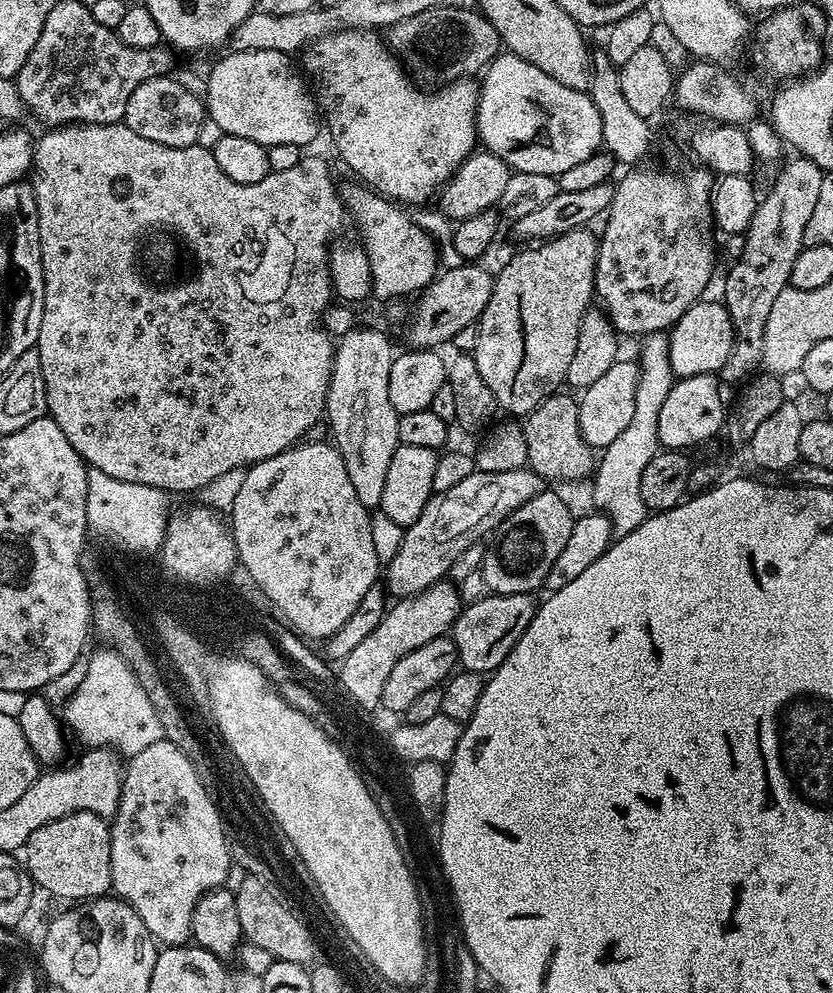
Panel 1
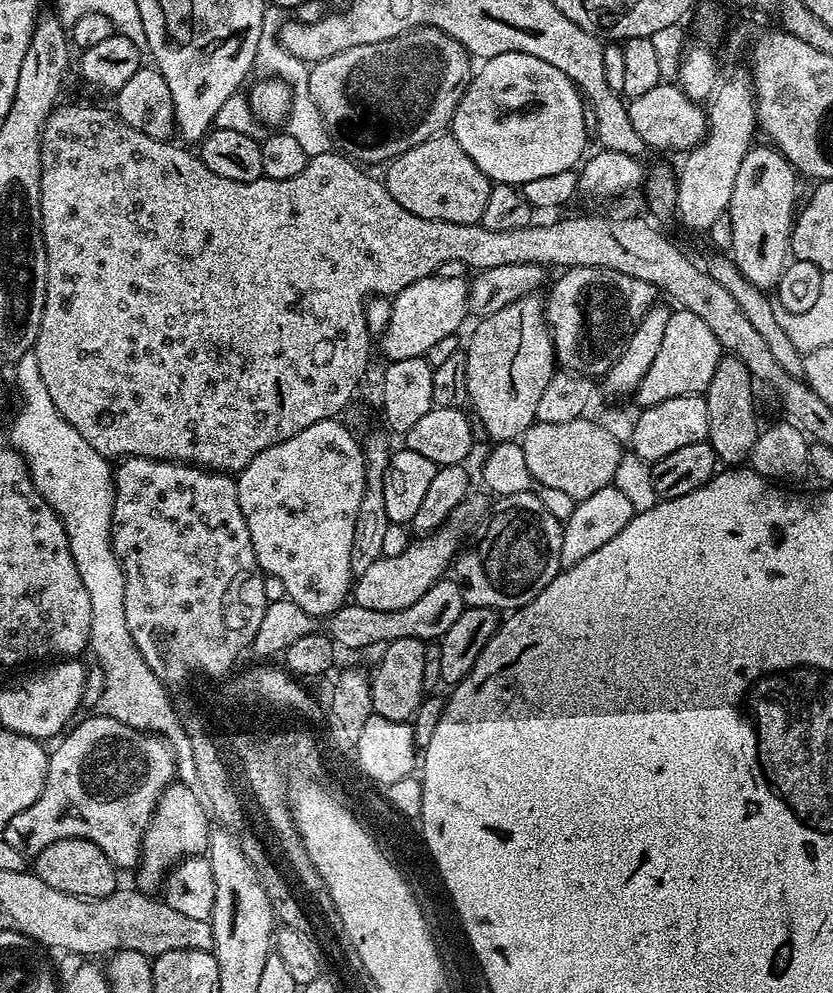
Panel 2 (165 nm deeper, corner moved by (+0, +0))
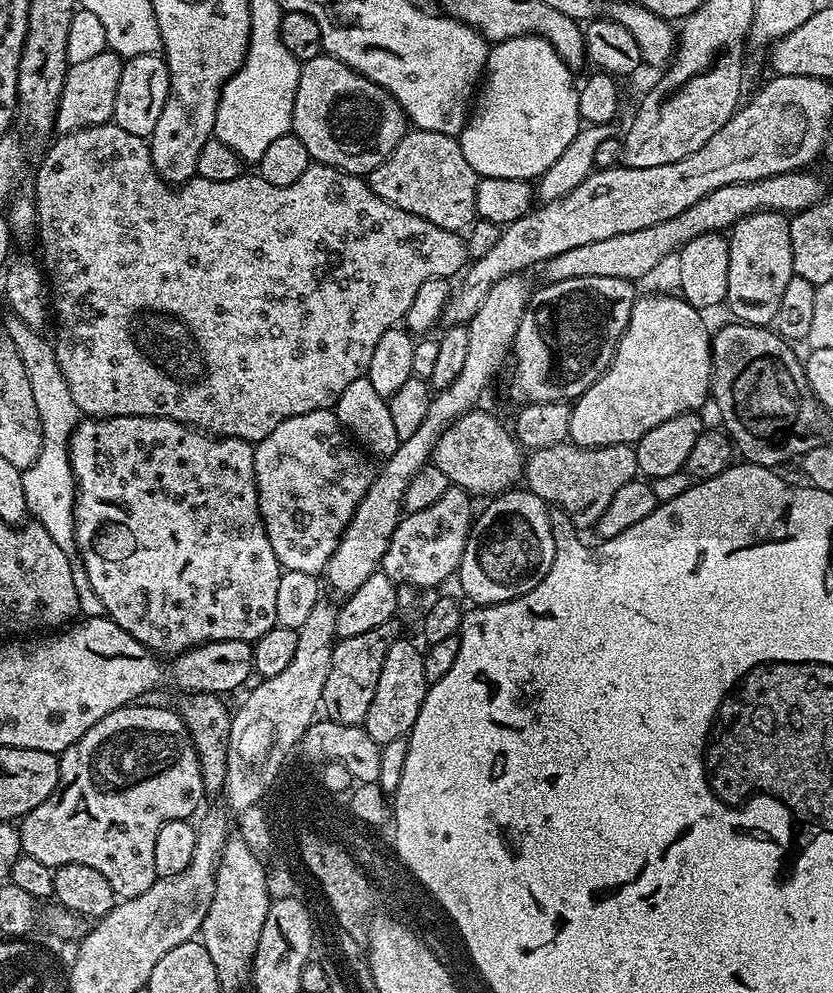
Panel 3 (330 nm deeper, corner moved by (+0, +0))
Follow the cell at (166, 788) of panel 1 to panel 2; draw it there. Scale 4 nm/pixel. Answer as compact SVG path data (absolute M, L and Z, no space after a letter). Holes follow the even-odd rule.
M179 782L169 784L160 793L156 809L153 810L150 822L144 831L140 847L140 862L134 872L135 887L145 893L155 893L163 885L168 869L176 861L184 860L187 856L201 855L208 846L210 835L208 820L210 822L210 816L201 797L189 785Z

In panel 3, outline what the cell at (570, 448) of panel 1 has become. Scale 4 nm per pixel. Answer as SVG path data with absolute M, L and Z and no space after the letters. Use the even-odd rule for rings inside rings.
M565 442L558 446L546 446L537 448L527 457L522 468L522 480L527 491L532 492L538 498L542 498L544 503L553 509L561 508L568 515L568 520L572 524L577 524L580 528L595 529L598 518L606 511L606 506L610 506L614 494L626 486L626 482L637 479L636 470L636 449L631 444L615 444L614 446L602 446L601 448L583 448L571 442Z

